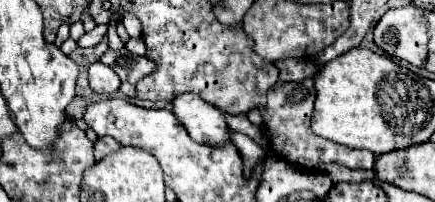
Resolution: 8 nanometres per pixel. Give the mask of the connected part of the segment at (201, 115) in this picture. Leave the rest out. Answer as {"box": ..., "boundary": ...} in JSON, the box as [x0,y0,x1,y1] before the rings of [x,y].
{"box":[173,94,231,146],"boundary":[[[197,94],[179,96],[173,102],[173,112],[195,142],[207,146],[225,146],[231,142],[225,114],[219,108],[207,104]]]}

